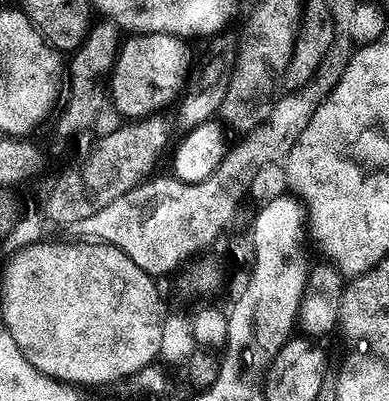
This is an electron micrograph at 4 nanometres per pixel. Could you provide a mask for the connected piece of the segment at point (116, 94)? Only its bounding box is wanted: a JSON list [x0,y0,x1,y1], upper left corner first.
[108,32,190,118]

